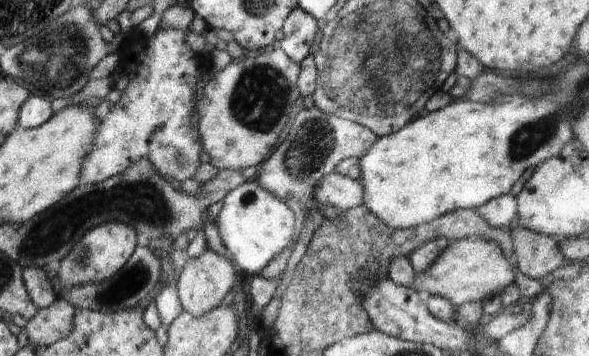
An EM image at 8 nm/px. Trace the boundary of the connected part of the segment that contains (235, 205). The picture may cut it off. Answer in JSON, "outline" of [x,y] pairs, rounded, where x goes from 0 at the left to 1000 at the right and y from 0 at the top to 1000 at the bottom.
{"outline":[[[421,506],[392,534],[377,562],[377,590],[367,612],[375,674],[394,713],[413,787],[438,778],[472,708],[499,674],[499,598],[482,562],[445,528],[438,511]]]}

